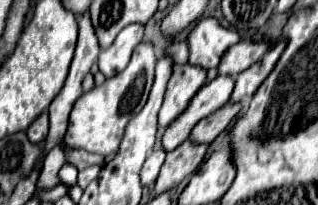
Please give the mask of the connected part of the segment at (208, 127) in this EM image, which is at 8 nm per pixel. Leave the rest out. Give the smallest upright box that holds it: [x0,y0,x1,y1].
[189,104,241,144]

